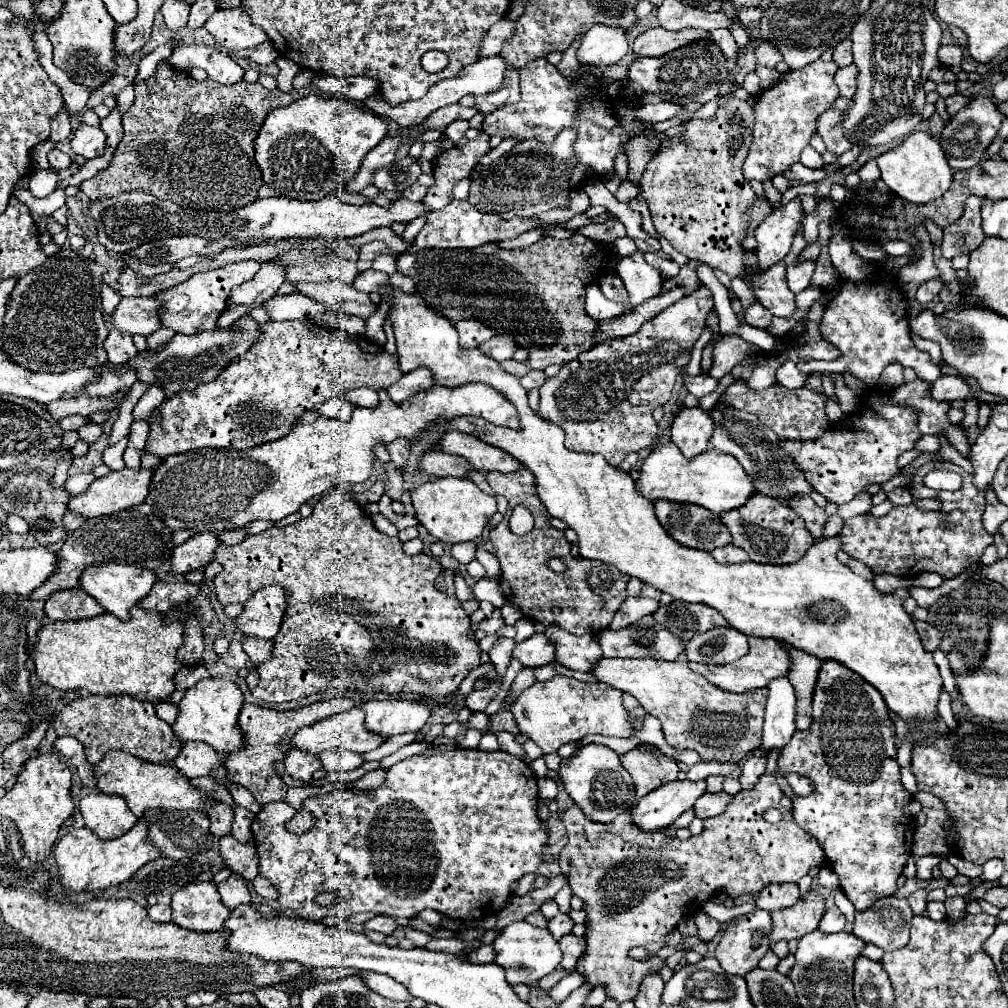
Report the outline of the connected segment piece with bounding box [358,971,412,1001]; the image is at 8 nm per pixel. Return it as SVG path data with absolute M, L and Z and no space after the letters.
M360 971L358 977L364 981L364 985L382 995L382 997L388 997L388 999L394 999L394 1001L408 1001L412 999L410 993L398 985L396 981L392 981L392 977L384 977L384 975L378 975L378 973L372 973L372 971Z

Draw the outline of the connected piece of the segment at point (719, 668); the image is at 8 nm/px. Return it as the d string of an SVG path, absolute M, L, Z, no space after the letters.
M748 636L749 651L738 661L730 663L730 665L696 665L690 663L690 667L694 671L698 671L700 675L704 675L710 683L714 683L716 687L724 689L724 691L752 691L752 689L760 689L766 687L772 679L776 677L786 677L788 669L790 669L790 655L786 651L784 645L778 645L776 641L760 641L760 637Z

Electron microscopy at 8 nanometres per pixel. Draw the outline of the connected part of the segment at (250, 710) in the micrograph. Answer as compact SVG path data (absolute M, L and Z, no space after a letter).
M334 697L334 699L326 699L326 701L318 701L314 705L308 705L308 707L300 707L300 709L292 709L292 711L274 711L274 709L266 709L266 707L258 707L258 705L244 705L242 707L242 713L240 713L240 727L242 727L242 733L244 733L244 743L246 747L232 753L232 755L226 755L226 769L228 769L228 775L230 779L236 783L236 785L242 785L246 787L260 805L266 805L270 801L286 801L290 803L292 807L300 809L302 807L302 801L306 797L313 795L324 795L324 793L332 792L335 789L343 788L339 782L326 784L320 787L288 787L276 773L274 765L276 763L282 763L290 745L292 743L292 737L298 729L302 727L308 727L316 721L316 711L320 713L318 719L328 719L332 715L338 715L338 713L344 713L356 705L360 705L362 701L354 701L354 699L348 699L348 697Z

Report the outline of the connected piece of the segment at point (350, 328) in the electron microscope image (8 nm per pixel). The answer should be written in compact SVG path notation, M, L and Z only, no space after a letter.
M340 315L338 325L344 331L348 331L350 335L364 335L364 331L366 331L366 321L356 315Z

